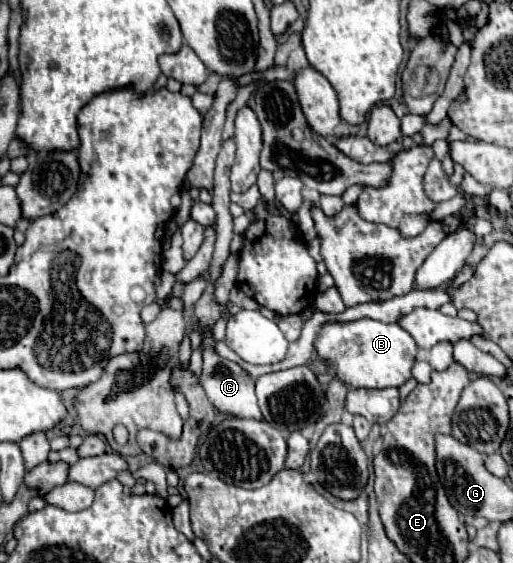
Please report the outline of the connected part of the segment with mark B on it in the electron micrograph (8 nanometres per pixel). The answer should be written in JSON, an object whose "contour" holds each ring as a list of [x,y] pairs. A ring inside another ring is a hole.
{"contour":[[[372,318],[354,322],[330,322],[320,328],[314,348],[336,372],[336,378],[350,388],[390,388],[402,386],[412,378],[410,368],[416,356],[414,338],[398,324],[384,324]]]}

